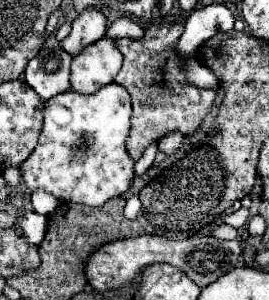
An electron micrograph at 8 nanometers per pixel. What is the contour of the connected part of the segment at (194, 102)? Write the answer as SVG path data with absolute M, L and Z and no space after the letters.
M177 20L177 22L169 22L169 24L149 22L149 24L143 24L143 32L145 34L141 38L137 38L137 40L133 40L133 38L115 40L115 46L119 48L119 52L125 58L123 60L123 68L115 76L115 82L119 86L123 86L125 90L129 90L129 96L131 96L131 102L133 102L131 132L129 132L129 138L127 138L127 150L129 150L129 156L133 160L139 160L149 144L159 142L163 136L167 136L171 132L179 132L183 136L191 136L199 128L199 124L203 122L205 114L211 110L211 106L213 106L213 102L217 98L217 90L215 88L203 90L203 88L197 88L197 86L189 84L187 78L185 78L183 58L177 54L177 38L181 38L181 30L185 26L183 22L185 20Z

